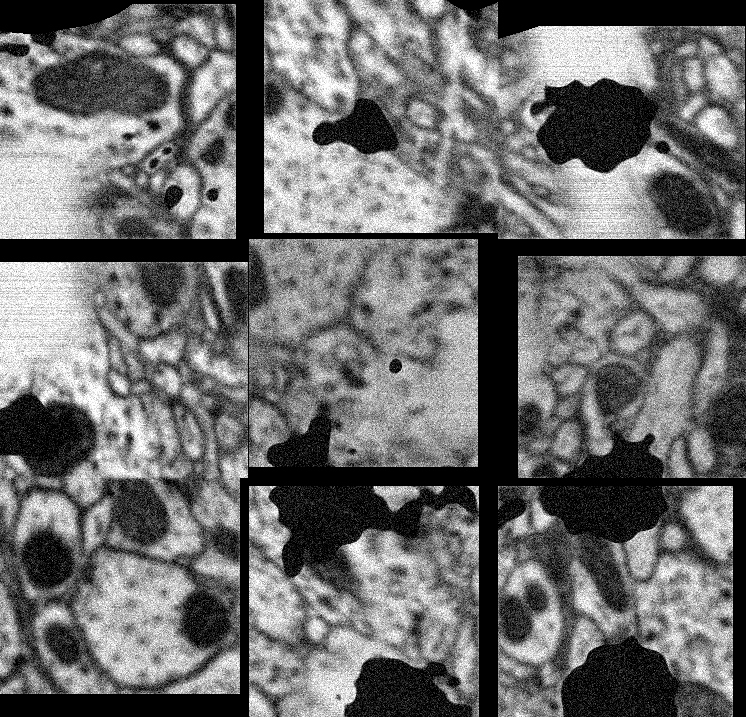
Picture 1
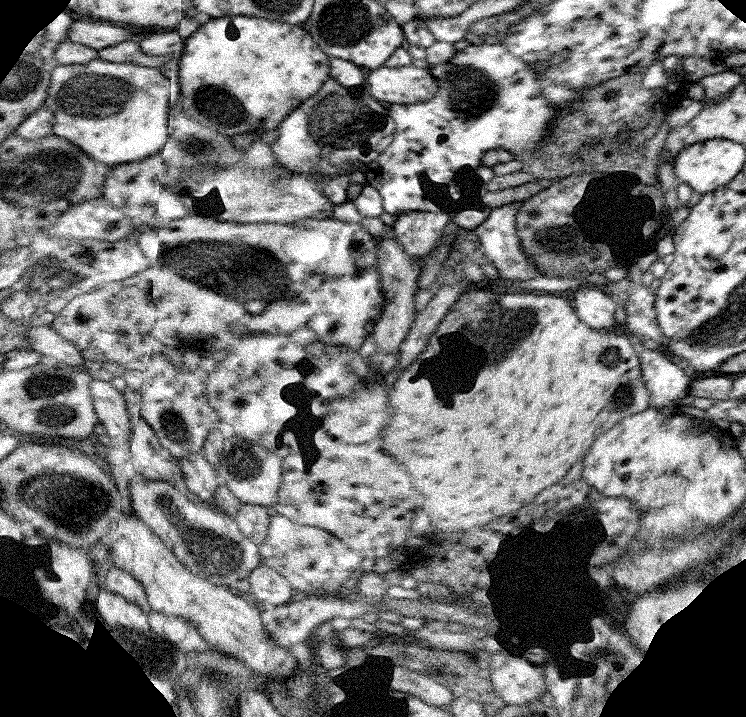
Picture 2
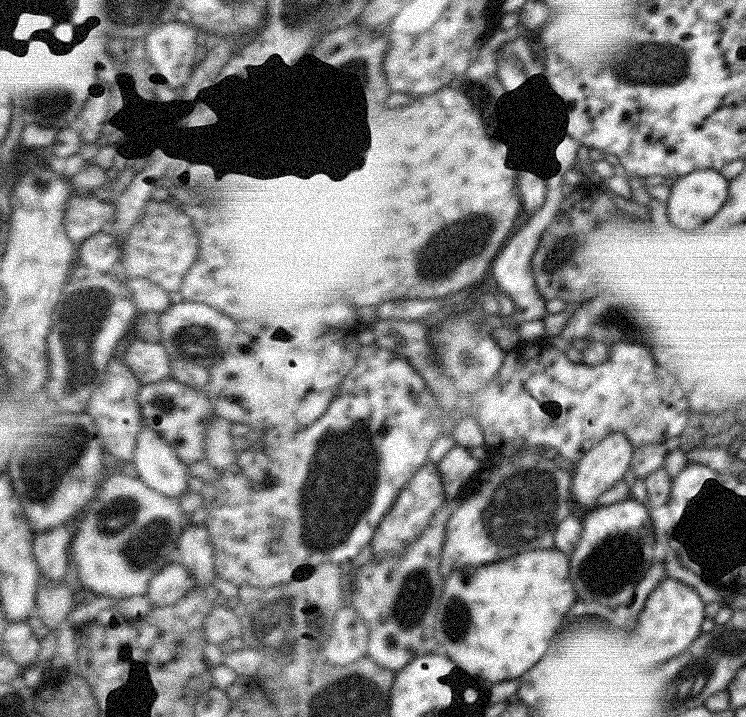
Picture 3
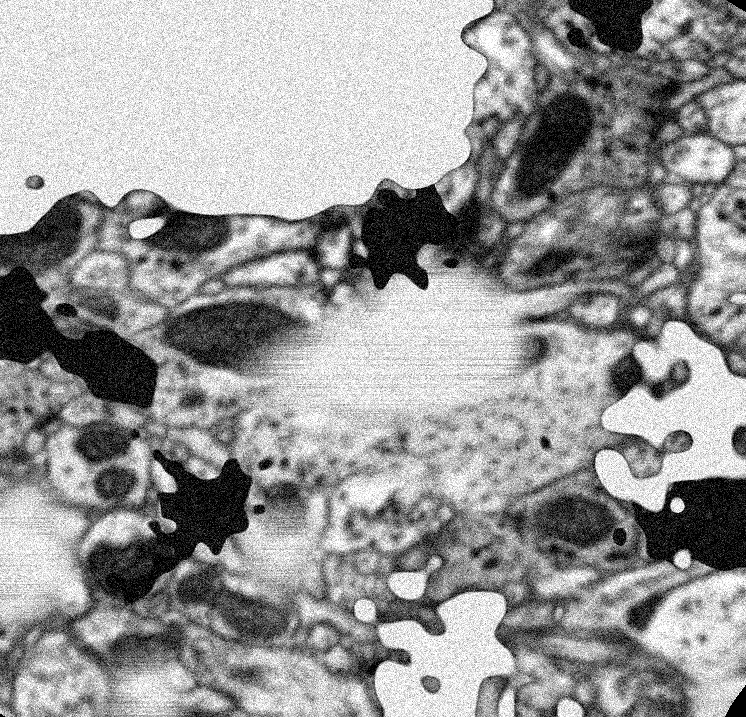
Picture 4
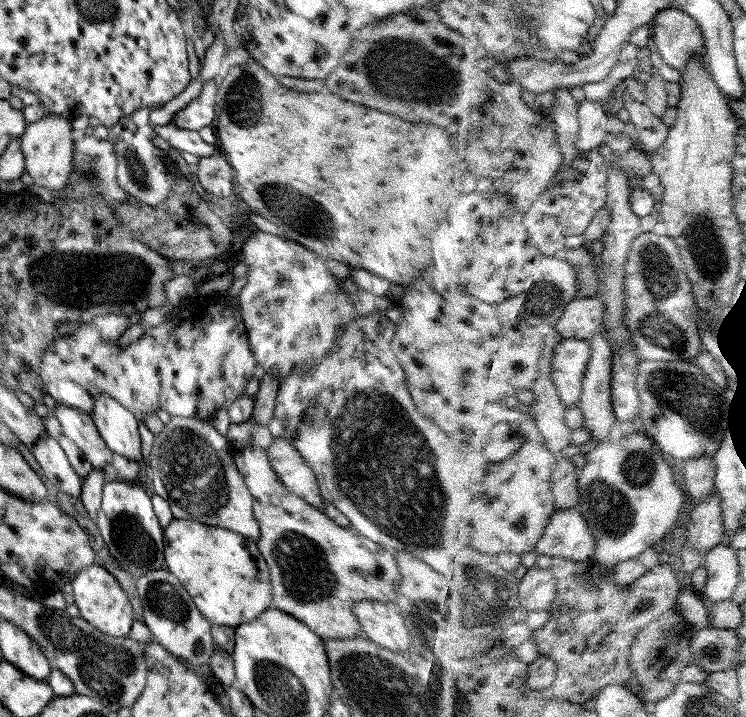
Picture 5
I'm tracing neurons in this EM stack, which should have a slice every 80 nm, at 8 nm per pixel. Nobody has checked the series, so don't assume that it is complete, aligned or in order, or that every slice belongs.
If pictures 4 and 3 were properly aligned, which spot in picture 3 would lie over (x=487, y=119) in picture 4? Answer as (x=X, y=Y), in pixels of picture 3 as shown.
(x=600, y=380)

